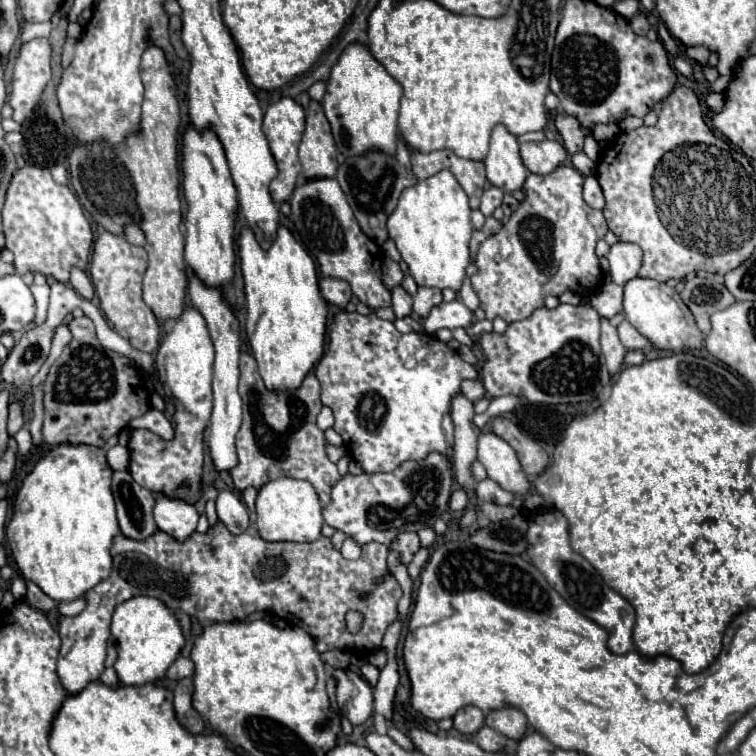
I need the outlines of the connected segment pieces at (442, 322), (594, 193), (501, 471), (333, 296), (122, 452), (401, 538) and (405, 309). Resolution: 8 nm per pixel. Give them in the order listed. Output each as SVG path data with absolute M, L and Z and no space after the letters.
M458 299L450 301L450 303L440 303L436 305L430 315L424 319L424 333L432 335L438 329L446 327L446 329L456 329L456 327L468 327L472 323L474 313Z
M586 177L584 201L594 209L602 209L604 207L604 195L602 195L602 189L600 189L596 177Z
M480 433L478 437L478 461L486 467L488 477L506 491L528 493L530 481L522 471L516 451L494 433Z
M320 279L320 295L330 305L344 309L352 297L352 291L350 291L350 285L342 279Z
M114 445L112 449L108 449L106 459L114 471L124 471L128 467L128 449L122 445Z
M400 533L390 549L396 549L402 555L402 561L410 563L414 553L420 549L420 539L416 533Z
M400 285L392 289L392 309L398 319L408 317L412 313L412 297Z

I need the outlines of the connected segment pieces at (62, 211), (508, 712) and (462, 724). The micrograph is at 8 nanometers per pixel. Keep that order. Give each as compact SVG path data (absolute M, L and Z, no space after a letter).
M30 165L18 169L10 183L2 215L6 249L14 253L16 273L42 273L48 279L68 283L70 267L86 269L92 251L90 223L74 191L66 185L58 185L46 167Z
M504 707L498 711L490 711L486 715L486 725L500 731L502 735L506 735L508 739L522 739L524 733L528 731L528 721L526 715L520 709L514 707Z
M464 707L454 715L454 727L464 733L472 735L484 725L484 713L478 707Z

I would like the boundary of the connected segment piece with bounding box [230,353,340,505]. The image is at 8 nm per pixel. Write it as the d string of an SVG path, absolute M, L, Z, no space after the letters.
M240 355L240 397L244 401L244 421L236 435L236 449L240 463L230 471L234 485L244 491L246 487L260 489L264 483L278 477L304 479L314 485L322 505L330 503L330 491L340 479L336 465L326 457L324 431L316 427L316 417L322 409L320 383L314 373L308 373L298 391L268 391L258 375L252 355Z

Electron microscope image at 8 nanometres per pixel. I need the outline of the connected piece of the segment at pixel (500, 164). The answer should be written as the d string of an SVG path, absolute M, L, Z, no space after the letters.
M498 125L492 131L490 151L484 159L484 167L490 185L500 187L504 193L522 191L528 171L520 159L516 137L504 125Z

